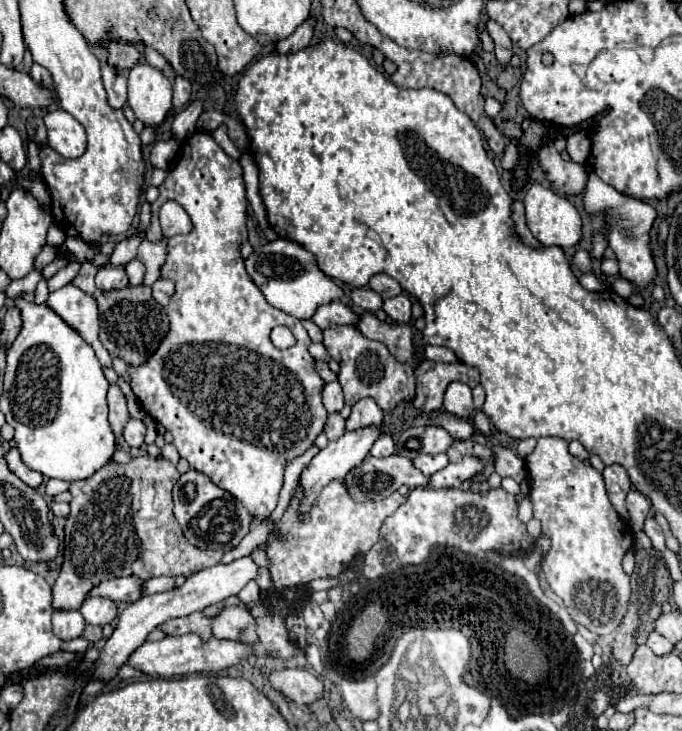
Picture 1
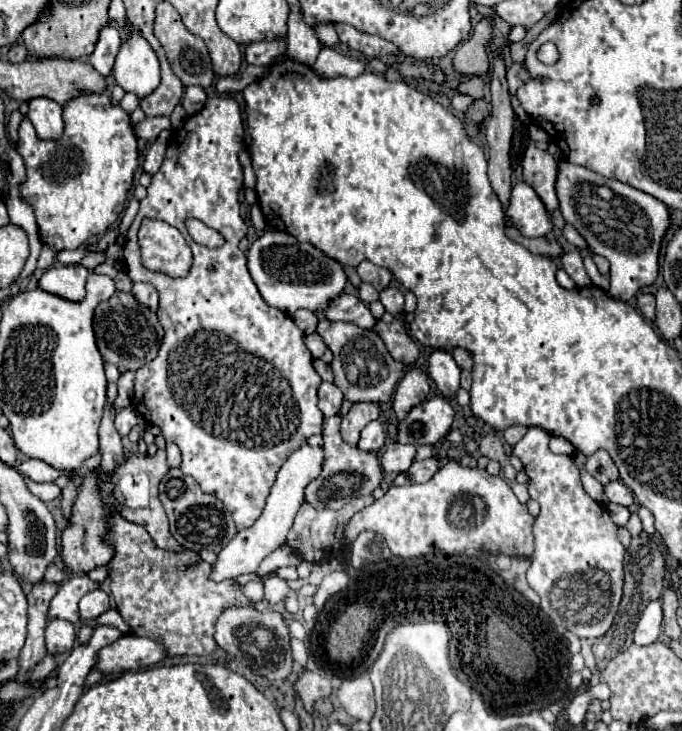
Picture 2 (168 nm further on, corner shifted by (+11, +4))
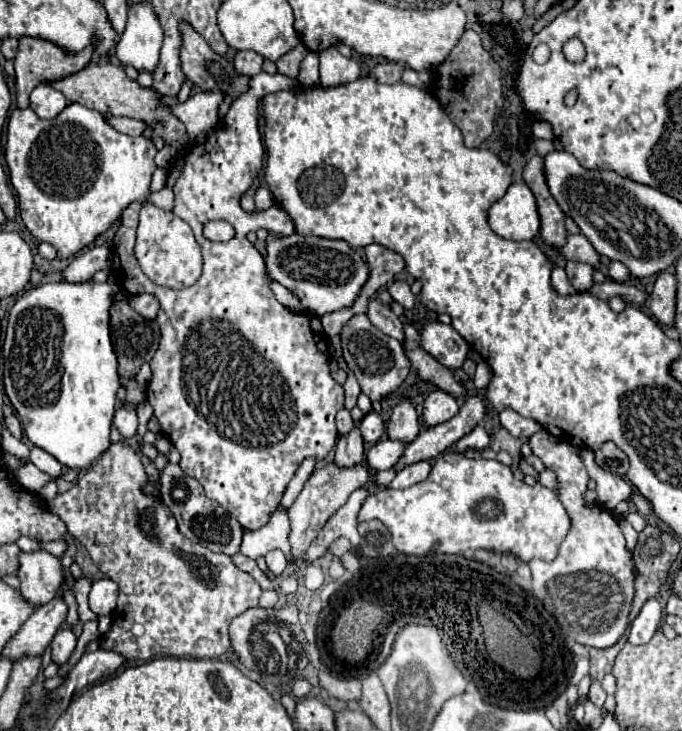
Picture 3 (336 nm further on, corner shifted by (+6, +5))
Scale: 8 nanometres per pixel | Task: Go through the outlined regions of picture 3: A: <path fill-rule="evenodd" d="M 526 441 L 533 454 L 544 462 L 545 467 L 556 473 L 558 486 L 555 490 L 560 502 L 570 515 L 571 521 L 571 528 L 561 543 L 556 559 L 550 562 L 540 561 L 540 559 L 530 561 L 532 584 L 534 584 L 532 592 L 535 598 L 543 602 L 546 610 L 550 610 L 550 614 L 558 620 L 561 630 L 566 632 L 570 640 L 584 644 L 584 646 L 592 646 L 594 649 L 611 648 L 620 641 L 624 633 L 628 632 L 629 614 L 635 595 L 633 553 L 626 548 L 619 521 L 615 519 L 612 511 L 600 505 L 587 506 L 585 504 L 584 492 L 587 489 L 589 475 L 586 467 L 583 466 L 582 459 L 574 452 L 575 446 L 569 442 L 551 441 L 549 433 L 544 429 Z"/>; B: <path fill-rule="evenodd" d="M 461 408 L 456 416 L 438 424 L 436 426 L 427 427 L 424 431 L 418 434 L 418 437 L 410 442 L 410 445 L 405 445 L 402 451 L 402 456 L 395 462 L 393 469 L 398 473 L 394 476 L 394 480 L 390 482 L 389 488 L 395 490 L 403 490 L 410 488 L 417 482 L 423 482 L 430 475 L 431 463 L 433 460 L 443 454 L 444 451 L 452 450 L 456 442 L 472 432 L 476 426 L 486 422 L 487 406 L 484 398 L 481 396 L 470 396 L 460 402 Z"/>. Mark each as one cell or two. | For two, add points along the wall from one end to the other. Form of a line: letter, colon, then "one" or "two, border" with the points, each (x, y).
A: one
B: two, border (431, 462), (429, 460), (416, 461), (406, 465), (397, 472)

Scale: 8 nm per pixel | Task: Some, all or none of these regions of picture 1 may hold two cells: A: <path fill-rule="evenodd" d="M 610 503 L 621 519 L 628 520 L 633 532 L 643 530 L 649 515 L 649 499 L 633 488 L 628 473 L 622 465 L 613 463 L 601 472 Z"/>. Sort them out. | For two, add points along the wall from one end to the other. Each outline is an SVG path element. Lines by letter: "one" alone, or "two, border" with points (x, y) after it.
A: two, border (633, 488), (625, 495), (624, 499), (628, 519)

